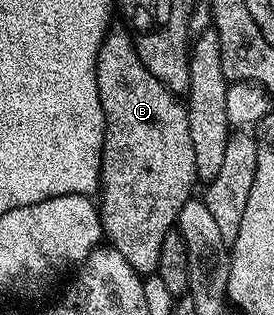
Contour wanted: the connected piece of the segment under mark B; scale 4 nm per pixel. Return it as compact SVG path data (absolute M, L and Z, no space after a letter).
M108 32L101 43L97 55L97 91L101 111L105 115L103 132L103 162L101 163L101 188L97 194L99 218L103 224L104 238L111 248L121 251L140 275L151 275L158 270L161 259L161 243L165 235L176 228L181 207L192 200L197 184L197 159L194 158L194 145L189 135L187 106L176 94L163 86L141 63L141 55L135 50L135 40L130 32Z

